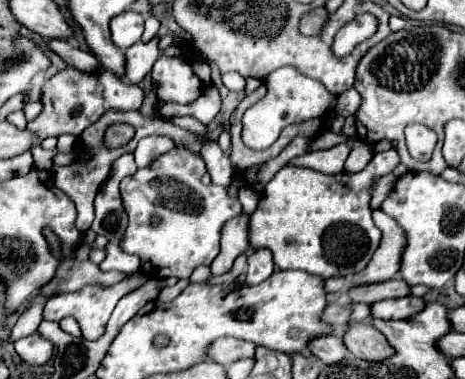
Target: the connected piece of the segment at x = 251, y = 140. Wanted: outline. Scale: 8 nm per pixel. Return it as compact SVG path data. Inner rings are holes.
M283 66L267 76L267 93L263 100L253 104L243 114L243 142L253 150L269 148L281 134L285 126L307 122L313 118L321 118L325 112L335 108L335 96L327 92L327 88L313 78L303 76L299 70L291 66Z

